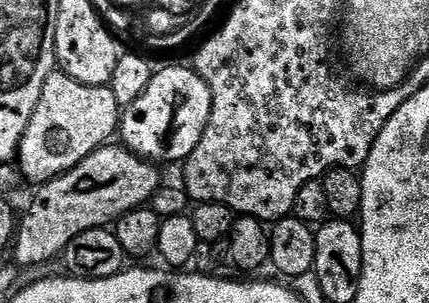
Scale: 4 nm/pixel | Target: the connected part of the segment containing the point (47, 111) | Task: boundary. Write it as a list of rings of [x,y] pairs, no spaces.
[[[56,70],[45,79],[44,88],[40,94],[40,102],[36,102],[36,110],[28,122],[28,130],[22,135],[22,141],[18,147],[16,164],[21,169],[23,177],[27,181],[38,180],[45,182],[54,180],[64,172],[75,168],[85,156],[91,154],[107,142],[115,139],[120,128],[120,109],[109,85],[104,87],[84,86],[75,79],[70,78],[61,70]]]

